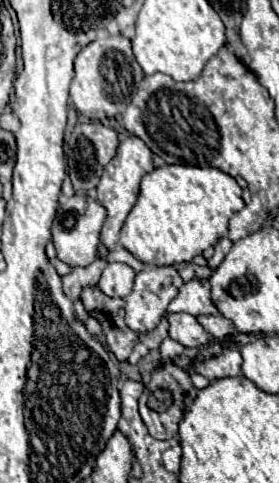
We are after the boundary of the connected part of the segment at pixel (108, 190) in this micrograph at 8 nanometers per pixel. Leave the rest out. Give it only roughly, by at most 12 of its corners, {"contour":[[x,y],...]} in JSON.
{"contour":[[131,136],[97,186],[107,210],[101,244],[111,252],[139,196],[153,154]]}

